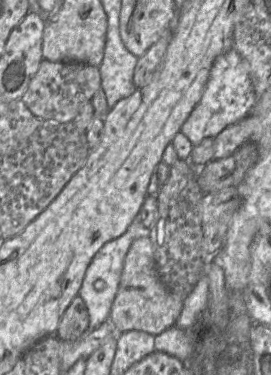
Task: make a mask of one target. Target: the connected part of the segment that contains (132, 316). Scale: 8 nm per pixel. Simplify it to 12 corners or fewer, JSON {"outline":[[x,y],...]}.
{"outline":[[150,237],[134,239],[108,320],[156,336],[184,298],[160,280]]}

